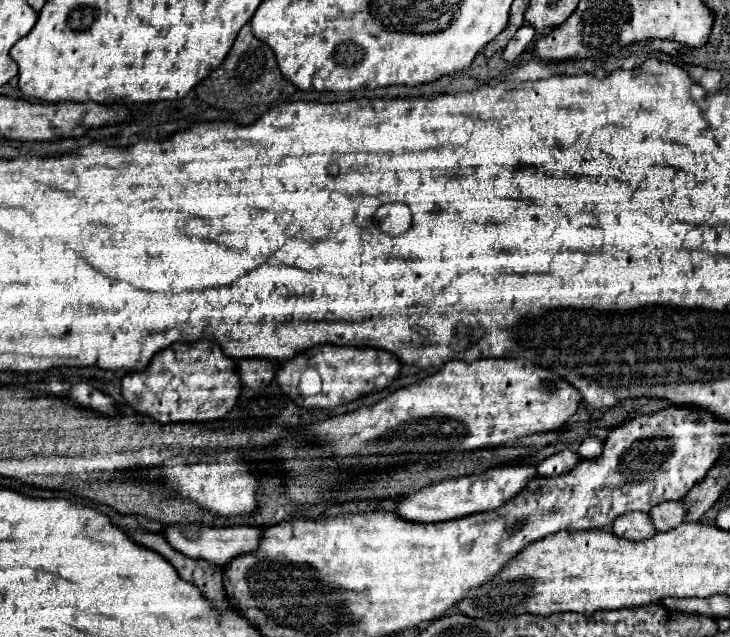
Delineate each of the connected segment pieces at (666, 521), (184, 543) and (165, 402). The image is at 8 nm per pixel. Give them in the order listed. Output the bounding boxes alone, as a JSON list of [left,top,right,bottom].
[[648,501,686,531],[164,523,260,565],[122,341,242,423]]

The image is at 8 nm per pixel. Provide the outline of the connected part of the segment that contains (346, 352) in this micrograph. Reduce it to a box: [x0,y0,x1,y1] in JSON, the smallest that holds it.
[276,345,402,409]

